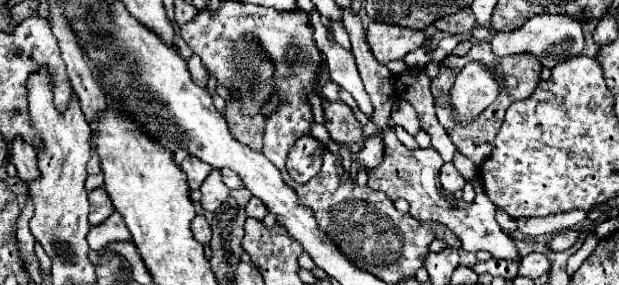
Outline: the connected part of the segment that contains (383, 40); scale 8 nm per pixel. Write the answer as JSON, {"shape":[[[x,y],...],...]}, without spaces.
{"shape":[[[371,22],[367,28],[367,44],[373,52],[373,56],[381,64],[389,64],[391,60],[399,60],[411,50],[417,50],[423,46],[425,34],[393,24],[383,22]]]}

